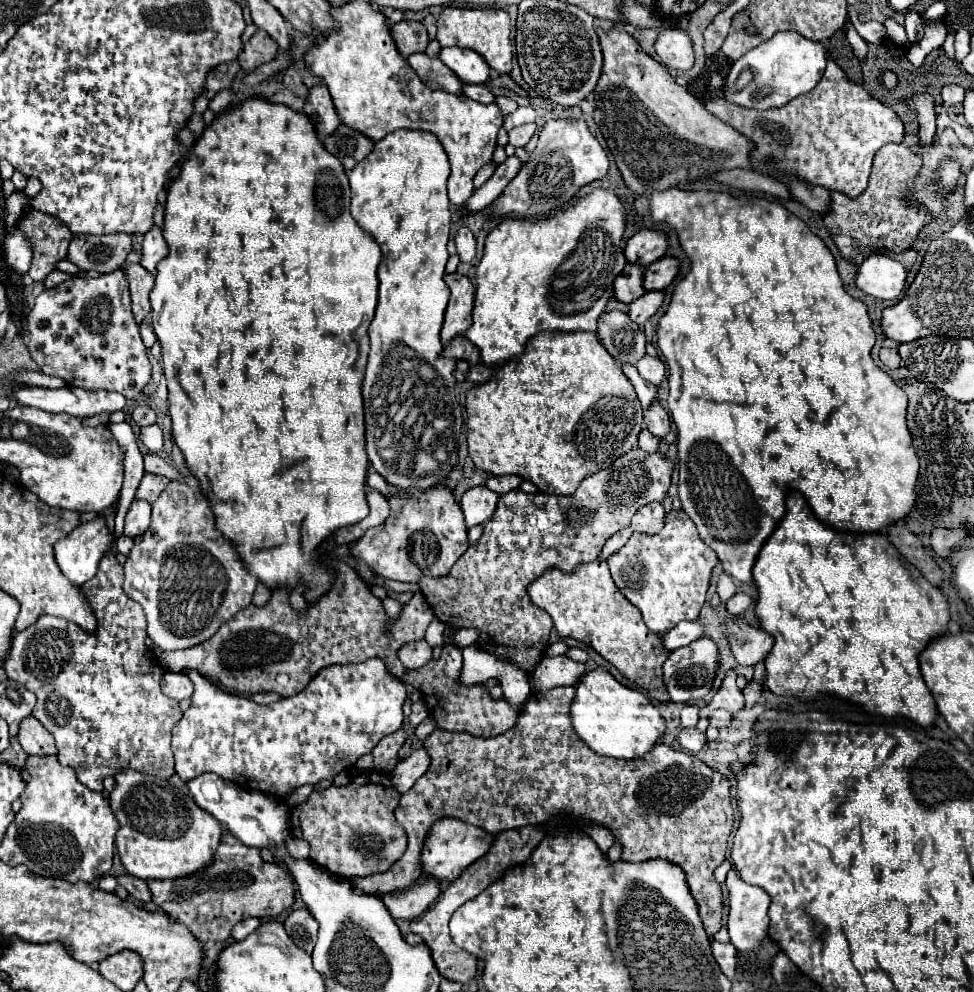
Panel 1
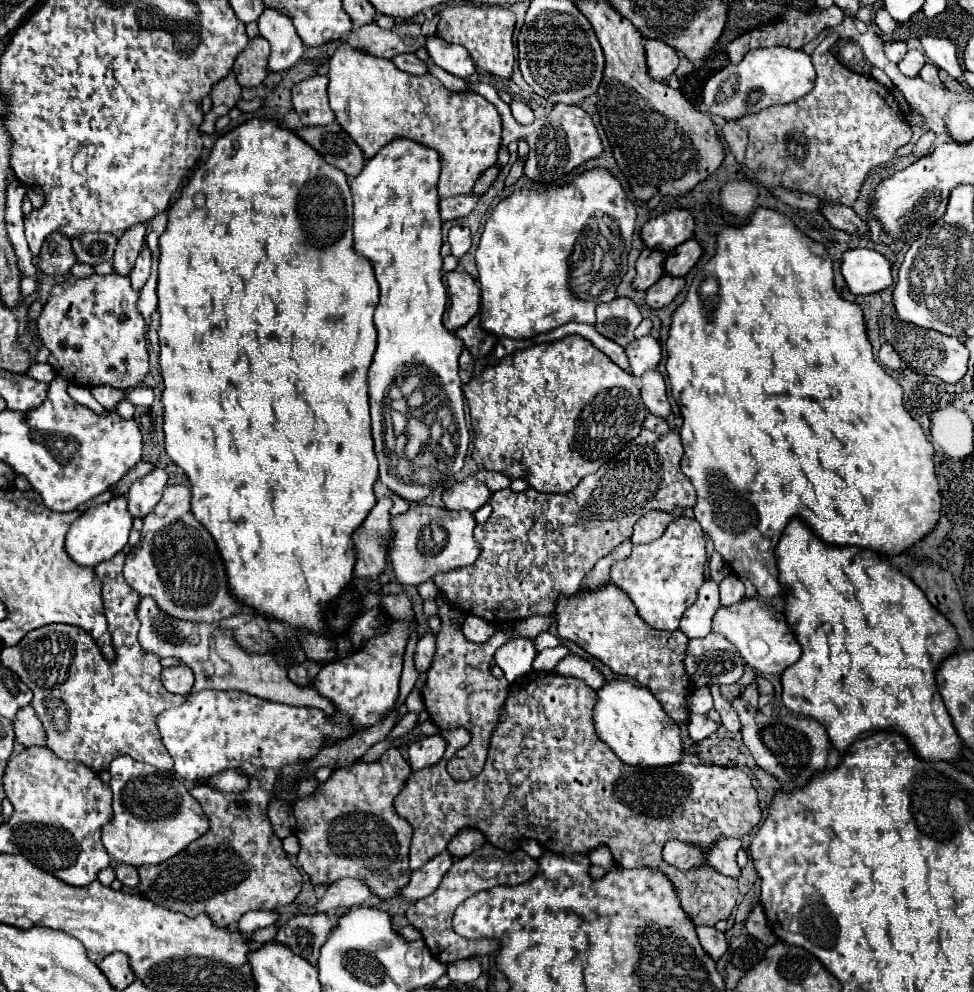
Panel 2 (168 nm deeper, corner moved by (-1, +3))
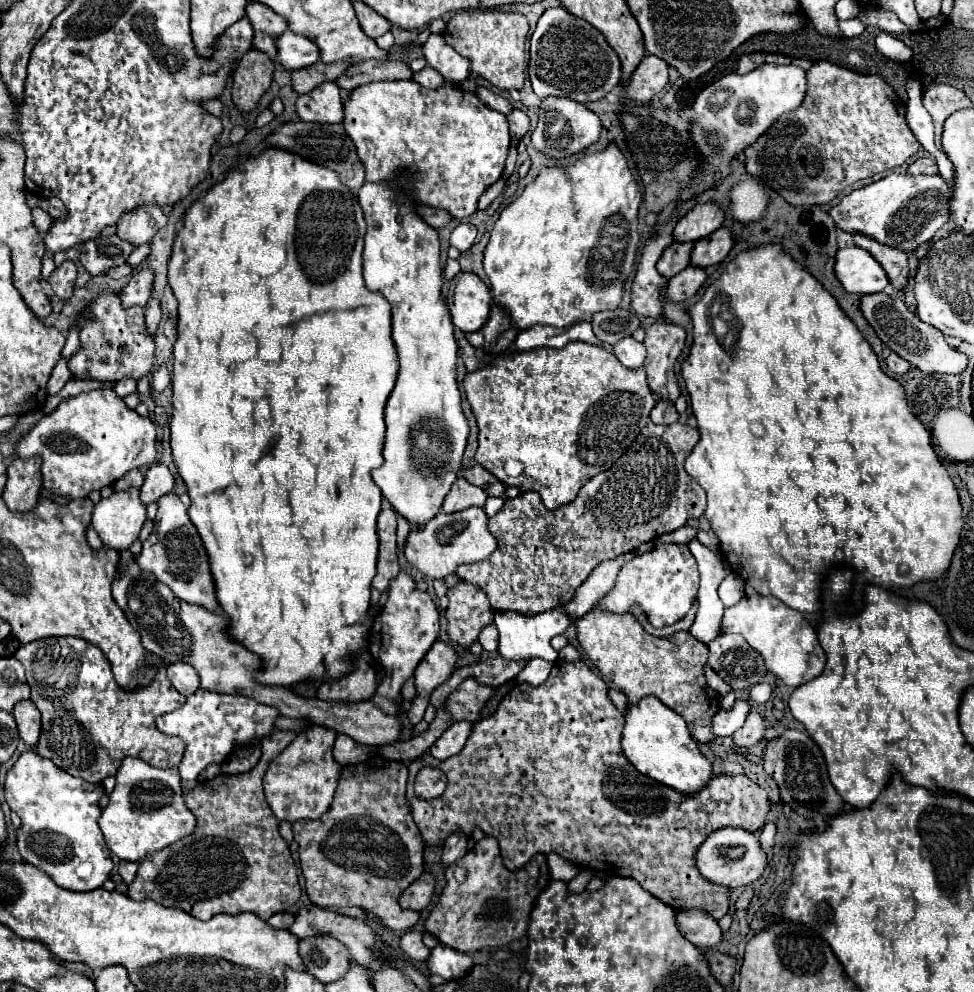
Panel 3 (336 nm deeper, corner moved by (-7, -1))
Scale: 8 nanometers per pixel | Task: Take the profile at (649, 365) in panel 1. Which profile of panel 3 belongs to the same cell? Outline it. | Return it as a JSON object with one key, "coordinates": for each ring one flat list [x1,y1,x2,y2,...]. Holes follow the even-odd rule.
{"coordinates":[[632,336,618,340,612,348,612,352,616,354,616,358,620,360,622,366,626,368,640,368,644,364,644,356,646,356,646,348,642,342,634,340]]}

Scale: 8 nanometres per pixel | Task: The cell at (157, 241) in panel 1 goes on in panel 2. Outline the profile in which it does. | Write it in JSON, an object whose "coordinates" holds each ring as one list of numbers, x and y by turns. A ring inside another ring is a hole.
{"coordinates":[[148,244,142,248,138,260,136,260,136,266,134,266,134,272,130,272,130,280,132,280,132,288,134,290,140,290,148,276,150,276,150,268,152,268,152,252,148,248]]}

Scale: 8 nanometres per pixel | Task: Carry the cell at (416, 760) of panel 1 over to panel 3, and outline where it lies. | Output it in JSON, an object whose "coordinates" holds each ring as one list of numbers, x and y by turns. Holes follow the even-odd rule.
{"coordinates":[[460,720,460,722,454,722,438,740,436,744,430,748,430,754,436,758,436,760,446,760,450,756,454,756,456,752,460,752,460,748,464,748,470,732,472,732,472,722,468,720]]}

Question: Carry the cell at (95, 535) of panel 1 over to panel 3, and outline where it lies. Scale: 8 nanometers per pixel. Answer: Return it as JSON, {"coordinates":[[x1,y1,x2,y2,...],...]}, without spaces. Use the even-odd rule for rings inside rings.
{"coordinates":[[138,488,112,492,96,504,92,514,92,526,100,534,104,546,118,548,118,552,130,548,144,522,146,506,140,500]]}

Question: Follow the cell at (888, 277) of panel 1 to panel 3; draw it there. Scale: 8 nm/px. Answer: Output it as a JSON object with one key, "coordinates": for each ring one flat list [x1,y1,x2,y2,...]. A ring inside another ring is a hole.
{"coordinates":[[860,246,840,248,836,252,834,274,850,294,874,294,888,286,884,268]]}

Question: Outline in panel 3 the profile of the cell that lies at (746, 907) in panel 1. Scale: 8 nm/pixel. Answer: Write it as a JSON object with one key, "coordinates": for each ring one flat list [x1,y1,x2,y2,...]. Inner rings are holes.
{"coordinates":[[768,822,764,825,762,833,760,835,761,848,764,852,774,845,774,837,776,834,776,826,772,822]]}

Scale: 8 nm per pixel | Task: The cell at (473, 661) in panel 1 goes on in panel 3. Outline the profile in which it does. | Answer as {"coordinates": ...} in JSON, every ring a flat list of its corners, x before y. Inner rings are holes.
{"coordinates":[[564,606,558,608,550,608,538,616,524,616,512,610,506,612,496,612,494,624,500,630,500,646,498,652,508,658,508,660,520,660,520,658,554,658,554,662,558,660,558,652,550,646,550,640,556,634,564,634,568,630,568,626,574,622,574,616,566,612]]}

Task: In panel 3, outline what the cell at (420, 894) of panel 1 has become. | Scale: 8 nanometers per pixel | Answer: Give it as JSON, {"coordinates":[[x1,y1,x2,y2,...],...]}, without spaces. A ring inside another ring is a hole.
{"coordinates":[[454,832,446,838,446,844,444,844,444,852,442,852,442,862,444,866,456,862,460,856,464,856,464,852,468,850,468,836,460,834,460,832]]}

